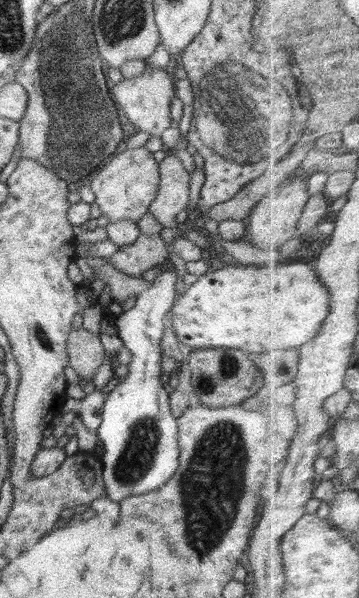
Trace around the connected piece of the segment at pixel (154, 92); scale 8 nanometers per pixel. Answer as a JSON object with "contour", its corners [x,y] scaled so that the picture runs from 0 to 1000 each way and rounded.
{"contour":[[[407,102],[396,125],[365,132],[343,129],[329,139],[301,135],[301,149],[312,156],[312,166],[329,179],[340,179],[362,206],[373,206],[384,216],[418,227],[446,227],[460,216],[485,207],[474,197],[474,169],[487,162],[487,129],[468,125],[462,112],[429,114]]]}

